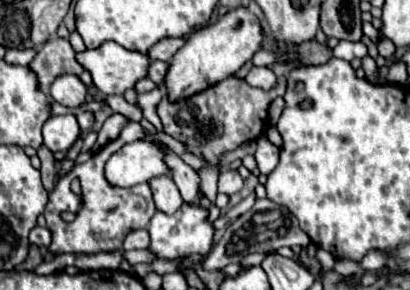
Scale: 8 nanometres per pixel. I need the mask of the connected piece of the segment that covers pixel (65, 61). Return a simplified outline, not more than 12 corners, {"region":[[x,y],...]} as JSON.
{"region":[[50,37],[28,65],[40,91],[84,69],[68,39]]}

